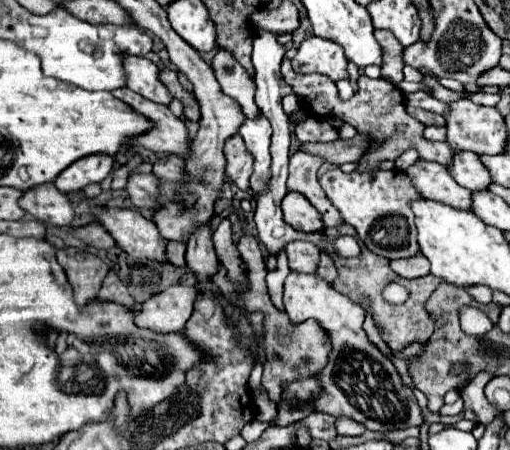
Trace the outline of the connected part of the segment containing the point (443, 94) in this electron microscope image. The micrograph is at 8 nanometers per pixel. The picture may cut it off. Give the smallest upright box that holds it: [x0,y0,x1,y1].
[426,78,472,102]

